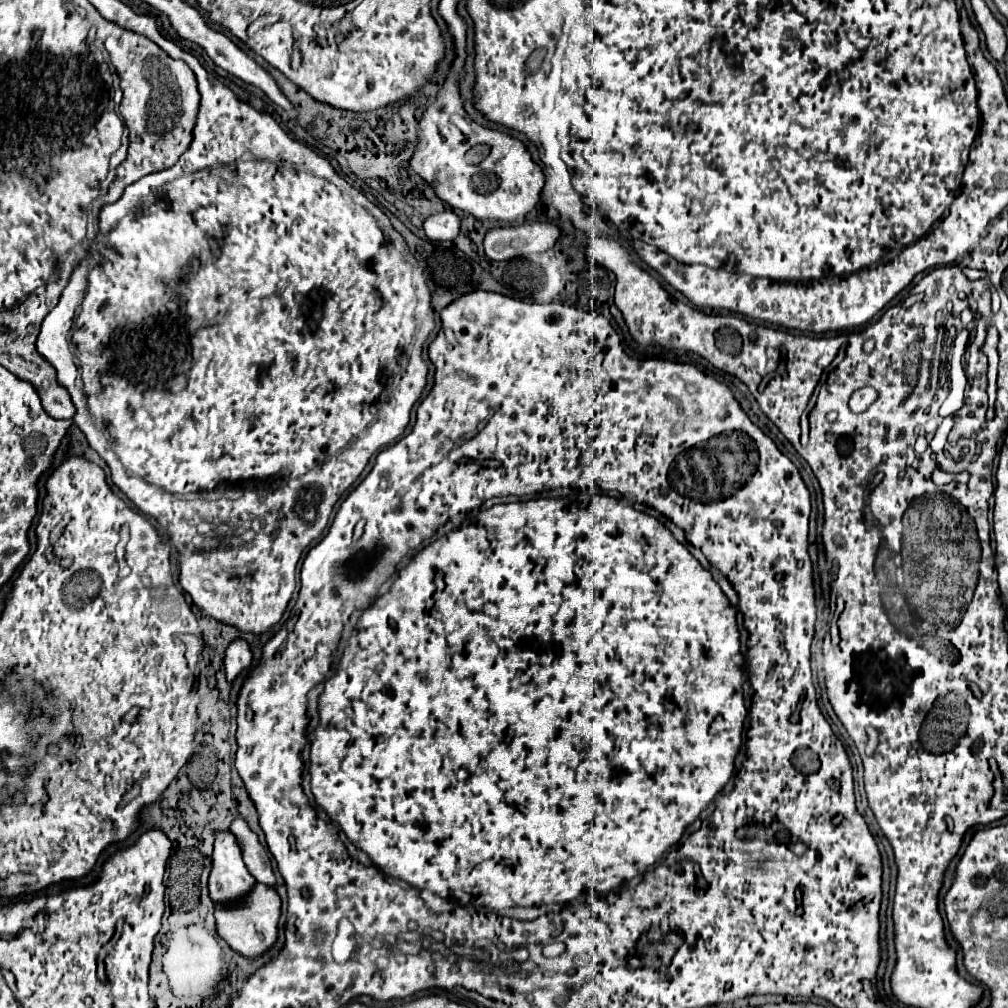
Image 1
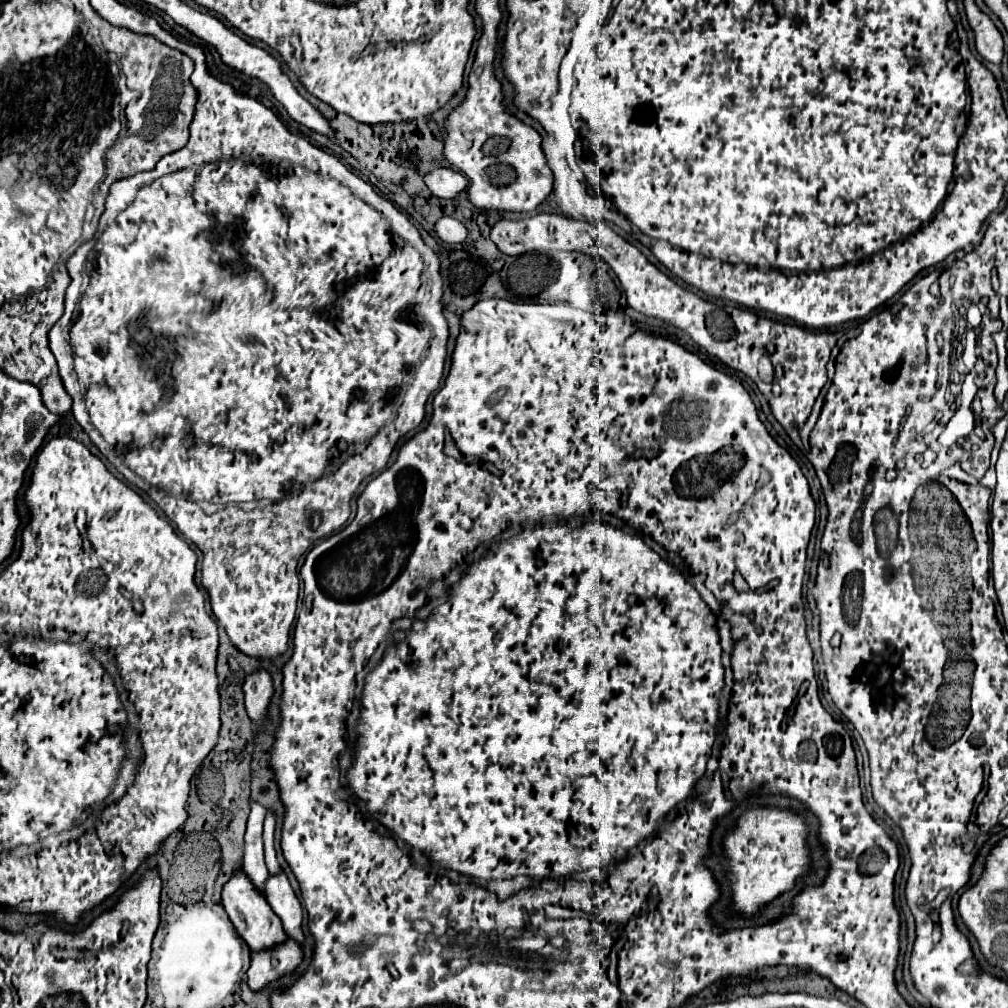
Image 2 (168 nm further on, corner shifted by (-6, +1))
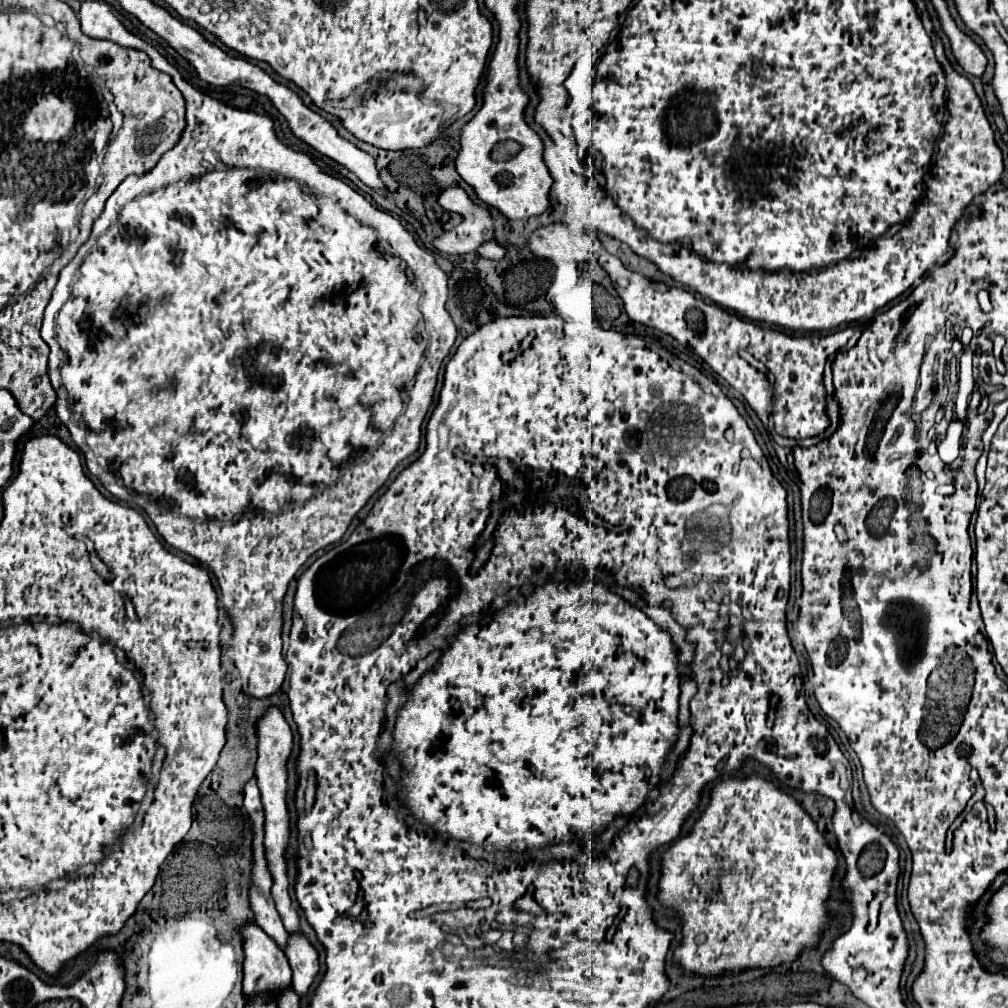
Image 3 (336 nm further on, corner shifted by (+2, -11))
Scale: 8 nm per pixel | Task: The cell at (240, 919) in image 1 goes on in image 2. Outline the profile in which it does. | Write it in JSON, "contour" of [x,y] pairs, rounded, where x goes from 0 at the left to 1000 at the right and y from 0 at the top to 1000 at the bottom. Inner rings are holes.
{"contour":[[[285,932],[283,936],[249,947],[249,959],[245,963],[247,967],[247,981],[251,985],[261,983],[265,977],[277,973],[283,967],[289,967],[301,953],[299,939]]]}

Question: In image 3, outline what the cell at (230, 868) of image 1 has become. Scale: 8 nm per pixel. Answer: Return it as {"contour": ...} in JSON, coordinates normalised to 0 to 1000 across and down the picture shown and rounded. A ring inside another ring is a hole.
{"contour":[[[245,914],[237,920],[237,928],[241,934],[241,985],[257,985],[259,981],[279,981],[279,977],[289,977],[289,959],[285,955],[283,945],[279,945],[279,939],[251,914]]]}

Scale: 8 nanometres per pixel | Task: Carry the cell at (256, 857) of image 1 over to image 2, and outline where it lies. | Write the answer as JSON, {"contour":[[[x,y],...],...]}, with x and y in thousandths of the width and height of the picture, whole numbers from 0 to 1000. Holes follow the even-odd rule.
{"contour":[[[269,868],[263,874],[263,890],[269,902],[275,906],[275,910],[281,914],[281,922],[285,924],[287,930],[291,930],[299,939],[303,934],[301,926],[301,900],[295,888],[291,886],[285,868]]]}

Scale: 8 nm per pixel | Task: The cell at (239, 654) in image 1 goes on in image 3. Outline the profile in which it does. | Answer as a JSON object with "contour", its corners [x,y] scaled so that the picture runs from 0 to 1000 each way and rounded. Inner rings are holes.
{"contour":[[[267,701],[261,711],[255,713],[253,717],[253,725],[255,725],[255,759],[253,759],[253,771],[255,771],[255,781],[259,785],[259,797],[261,797],[261,805],[263,805],[263,852],[265,852],[265,860],[267,866],[271,870],[271,880],[269,880],[269,888],[273,894],[273,900],[281,912],[281,918],[285,924],[297,922],[297,910],[295,904],[289,900],[289,890],[287,890],[287,874],[283,868],[283,840],[285,840],[285,832],[287,832],[287,807],[285,807],[285,799],[283,799],[283,785],[285,785],[285,753],[289,747],[289,739],[291,739],[291,729],[289,723],[283,715],[283,711],[279,709],[279,705],[275,701]]]}

